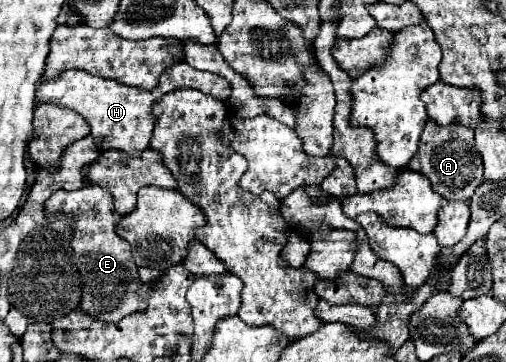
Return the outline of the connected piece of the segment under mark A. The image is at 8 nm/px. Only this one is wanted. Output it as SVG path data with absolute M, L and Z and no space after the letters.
M426 120L426 126L420 138L420 150L410 160L408 168L428 176L428 180L432 182L432 190L452 202L470 200L478 184L484 180L482 158L474 146L474 130L464 128L464 126L438 128L438 124L430 120Z

